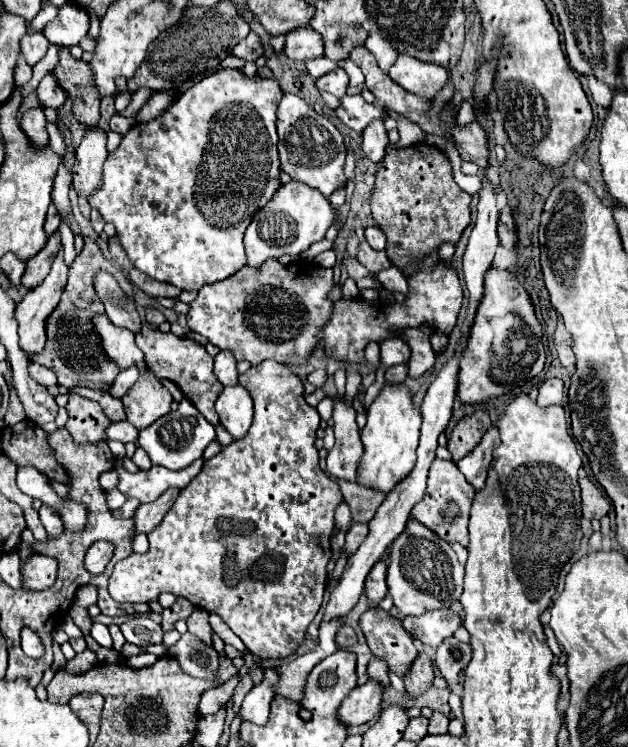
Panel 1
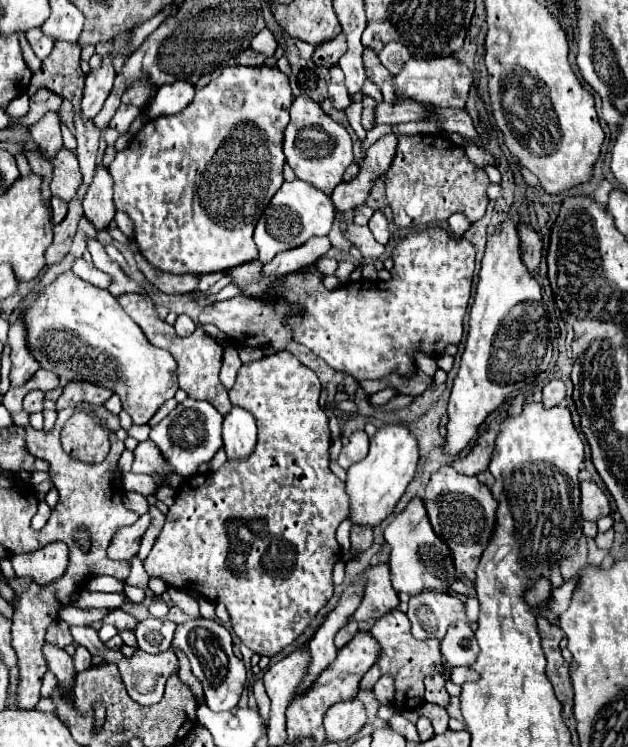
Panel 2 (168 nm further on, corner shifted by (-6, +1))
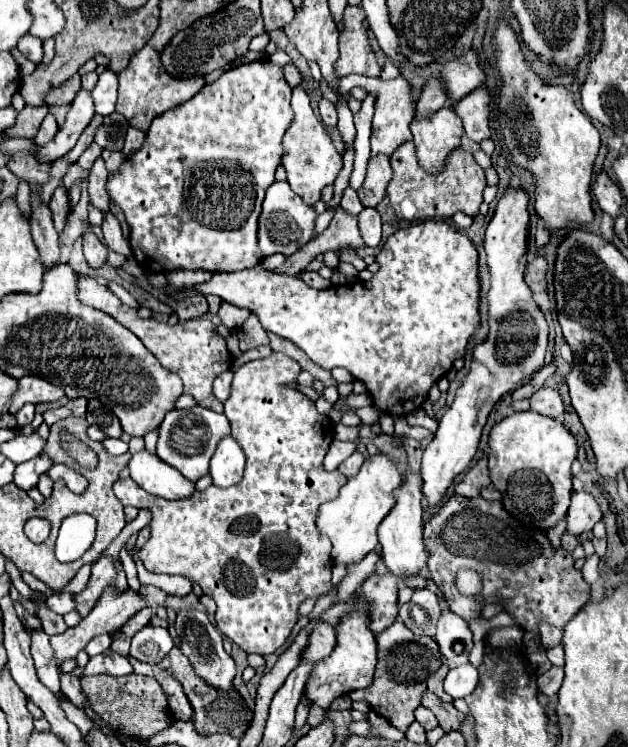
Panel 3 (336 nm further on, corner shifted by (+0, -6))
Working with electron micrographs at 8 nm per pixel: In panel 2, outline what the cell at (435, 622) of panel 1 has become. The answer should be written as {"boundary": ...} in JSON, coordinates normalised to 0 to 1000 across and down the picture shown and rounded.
{"boundary":[[[672,790],[669,795],[653,798],[646,822],[656,833],[656,849],[666,857],[704,857],[717,835],[729,830],[745,833],[739,809],[704,790]]]}

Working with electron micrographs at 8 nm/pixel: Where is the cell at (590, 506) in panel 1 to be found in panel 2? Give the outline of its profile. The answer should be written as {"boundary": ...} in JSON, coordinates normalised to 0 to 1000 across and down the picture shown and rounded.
{"boundary":[[[939,643],[924,648],[924,685],[930,696],[943,699],[971,688],[971,672],[965,661]]]}

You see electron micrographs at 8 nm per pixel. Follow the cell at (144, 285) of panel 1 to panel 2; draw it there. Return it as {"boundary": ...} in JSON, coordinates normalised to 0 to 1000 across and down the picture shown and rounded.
{"boundary":[[[232,356],[232,359],[223,359],[232,369],[236,378],[242,378],[248,386],[255,386],[258,391],[264,394],[303,394],[315,386],[315,369],[306,369],[306,367],[264,367],[264,364],[252,364],[245,356]]]}

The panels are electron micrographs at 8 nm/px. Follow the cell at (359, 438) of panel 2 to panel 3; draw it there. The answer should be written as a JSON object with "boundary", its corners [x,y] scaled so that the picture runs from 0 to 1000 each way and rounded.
{"boundary":[[[564,604],[564,606],[561,606],[561,609],[538,625],[538,631],[548,633],[551,639],[561,639],[561,636],[573,628],[576,620],[580,620],[580,609],[576,609],[573,604]]]}

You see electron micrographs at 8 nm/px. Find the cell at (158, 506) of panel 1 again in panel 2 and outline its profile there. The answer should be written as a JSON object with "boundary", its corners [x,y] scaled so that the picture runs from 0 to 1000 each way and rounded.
{"boundary":[[[229,688],[213,701],[191,707],[172,731],[172,747],[175,750],[207,750],[210,744],[217,744],[223,720],[236,704],[239,704],[239,688]]]}

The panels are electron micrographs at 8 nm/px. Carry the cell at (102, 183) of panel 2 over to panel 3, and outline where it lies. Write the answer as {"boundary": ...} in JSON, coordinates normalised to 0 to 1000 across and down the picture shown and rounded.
{"boundary":[[[137,299],[134,301],[134,312],[131,312],[131,320],[134,320],[134,344],[140,349],[143,357],[159,357],[169,352],[169,344],[172,344],[172,333],[159,325],[159,320],[153,317],[153,312],[146,309],[146,301]]]}

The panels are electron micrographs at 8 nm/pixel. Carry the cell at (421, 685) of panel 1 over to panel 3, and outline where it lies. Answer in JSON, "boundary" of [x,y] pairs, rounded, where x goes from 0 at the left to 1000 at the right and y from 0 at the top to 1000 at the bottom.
{"boundary":[[[675,928],[672,944],[694,957],[694,963],[697,963],[697,968],[701,968],[701,973],[704,973],[707,979],[723,979],[723,976],[729,976],[732,968],[736,968],[736,963],[739,963],[739,957],[736,957],[732,952],[726,952],[726,949],[720,946],[720,941],[701,938],[691,928]]]}

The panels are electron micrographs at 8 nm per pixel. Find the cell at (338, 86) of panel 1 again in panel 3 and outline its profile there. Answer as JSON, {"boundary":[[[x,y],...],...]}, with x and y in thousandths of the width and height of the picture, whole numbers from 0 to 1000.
{"boundary":[[[513,133],[510,141],[506,141],[506,149],[510,149],[510,157],[513,157],[516,167],[522,167],[522,170],[535,170],[538,157],[535,157],[535,143],[532,143],[532,138],[525,138],[522,133]]]}

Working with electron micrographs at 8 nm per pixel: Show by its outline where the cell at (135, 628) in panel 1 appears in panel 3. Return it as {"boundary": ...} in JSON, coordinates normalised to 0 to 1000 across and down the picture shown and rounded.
{"boundary":[[[232,837],[213,850],[207,877],[217,880],[220,885],[232,885],[239,890],[248,890],[252,885],[258,885],[264,880],[264,874],[274,866],[277,866],[277,858],[274,858],[268,842]]]}

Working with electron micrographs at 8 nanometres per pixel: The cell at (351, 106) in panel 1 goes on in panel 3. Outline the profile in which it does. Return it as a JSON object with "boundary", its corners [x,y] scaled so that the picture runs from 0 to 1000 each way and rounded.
{"boundary":[[[685,108],[672,124],[672,133],[666,135],[662,143],[662,157],[682,157],[682,151],[694,151],[694,146],[710,143],[710,127],[707,119],[701,119],[704,114],[697,108]]]}

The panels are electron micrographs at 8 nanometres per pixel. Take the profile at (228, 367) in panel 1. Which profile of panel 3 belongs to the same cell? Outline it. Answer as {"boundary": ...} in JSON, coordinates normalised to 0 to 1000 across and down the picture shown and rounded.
{"boundary":[[[369,494],[350,499],[350,505],[344,505],[341,510],[341,529],[350,534],[350,537],[360,537],[363,529],[366,529],[366,510],[369,510]]]}

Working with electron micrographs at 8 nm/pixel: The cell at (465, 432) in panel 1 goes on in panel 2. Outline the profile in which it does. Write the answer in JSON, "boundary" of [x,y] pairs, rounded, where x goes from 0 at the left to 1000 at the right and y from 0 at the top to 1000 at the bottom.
{"boundary":[[[768,581],[761,586],[761,594],[752,600],[752,605],[742,613],[723,618],[723,629],[739,637],[761,637],[774,632],[787,605],[787,586],[790,581]]]}

